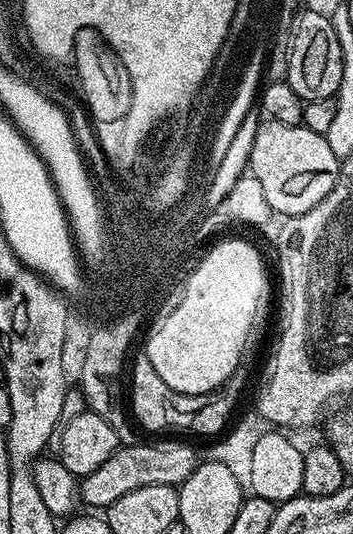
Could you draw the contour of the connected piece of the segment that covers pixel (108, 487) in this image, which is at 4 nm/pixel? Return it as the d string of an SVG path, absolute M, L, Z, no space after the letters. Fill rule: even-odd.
M141 440L137 446L118 445L111 460L106 460L95 468L95 472L84 475L80 479L81 500L89 508L107 508L127 496L127 492L135 492L135 488L147 488L151 484L167 484L180 487L195 472L199 465L199 457L185 442L147 442Z

